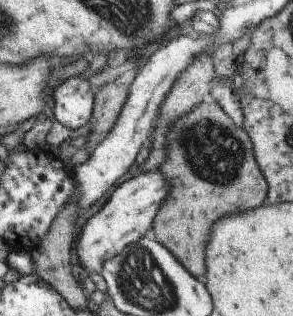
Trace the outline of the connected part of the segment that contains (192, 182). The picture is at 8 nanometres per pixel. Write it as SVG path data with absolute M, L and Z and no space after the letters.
M206 93L186 114L174 119L165 130L165 160L157 171L171 187L160 203L151 222L152 236L168 249L174 258L193 276L202 278L204 272L204 247L209 226L221 216L256 208L264 204L267 196L267 182L255 161L252 143L243 127L235 126L232 119L220 105Z

